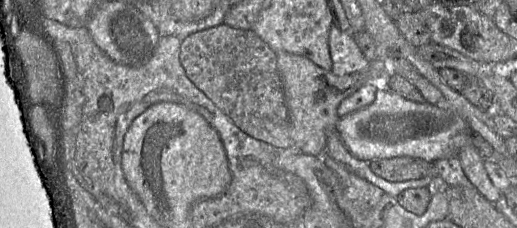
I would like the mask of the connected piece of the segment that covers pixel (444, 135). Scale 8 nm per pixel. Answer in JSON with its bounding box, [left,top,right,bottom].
[335,85,472,162]

